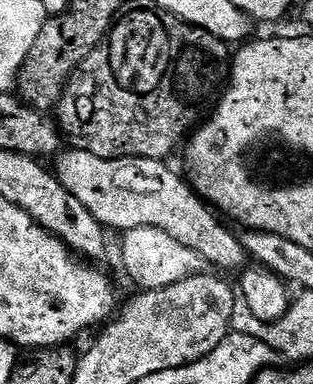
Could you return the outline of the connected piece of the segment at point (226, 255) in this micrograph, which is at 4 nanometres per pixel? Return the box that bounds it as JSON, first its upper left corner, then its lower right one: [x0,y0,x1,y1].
[55,148,247,272]

